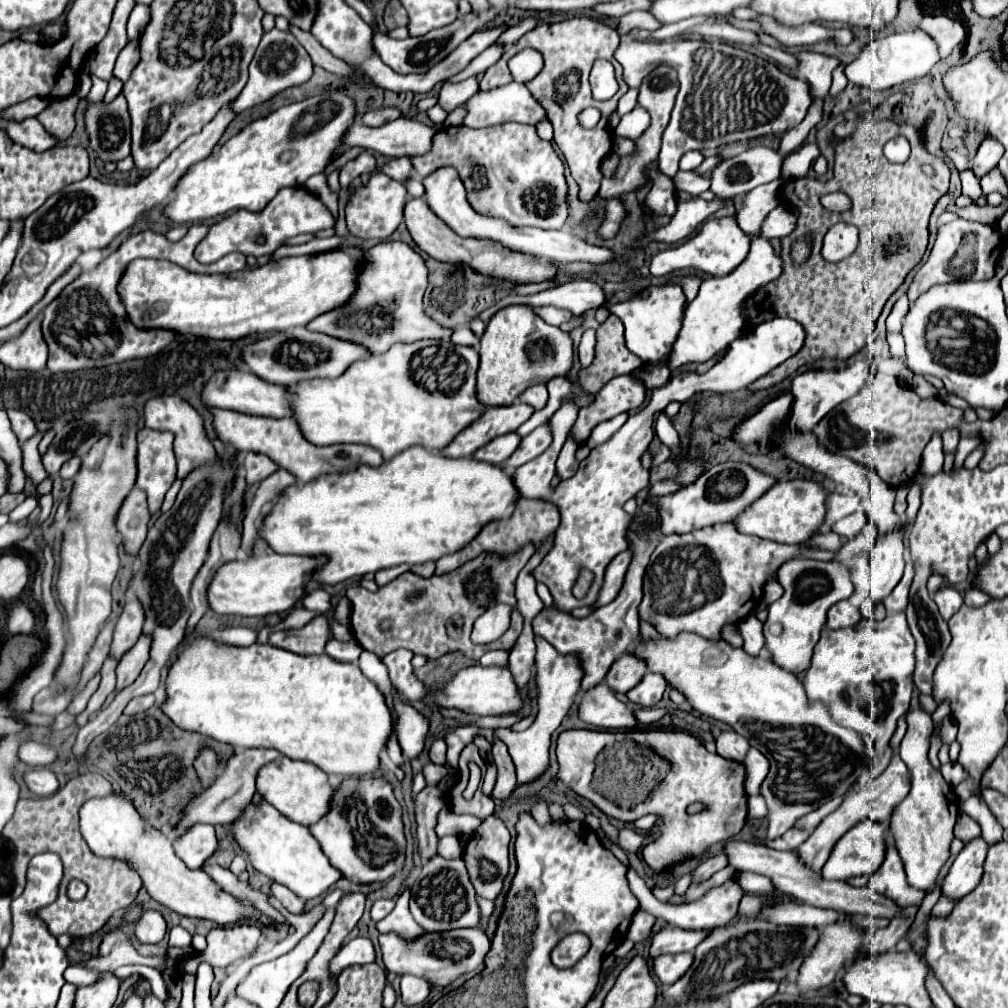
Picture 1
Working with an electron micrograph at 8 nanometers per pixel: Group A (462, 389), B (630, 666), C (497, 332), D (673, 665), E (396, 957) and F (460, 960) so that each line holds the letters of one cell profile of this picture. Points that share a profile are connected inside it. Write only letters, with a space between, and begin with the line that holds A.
A
B
C
D
E F

